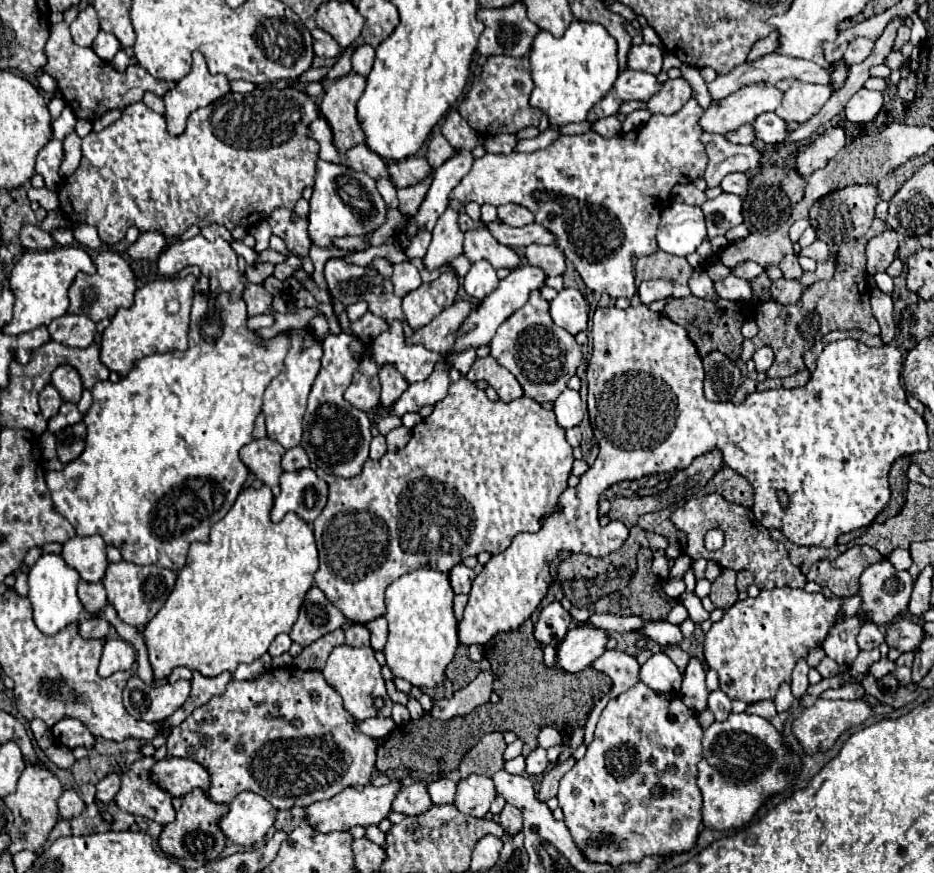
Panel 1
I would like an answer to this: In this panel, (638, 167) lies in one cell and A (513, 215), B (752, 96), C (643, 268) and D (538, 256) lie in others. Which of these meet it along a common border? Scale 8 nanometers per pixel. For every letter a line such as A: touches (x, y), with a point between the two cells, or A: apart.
A: touches (522, 206)
B: touches (698, 122)
C: touches (638, 257)
D: touches (561, 251)

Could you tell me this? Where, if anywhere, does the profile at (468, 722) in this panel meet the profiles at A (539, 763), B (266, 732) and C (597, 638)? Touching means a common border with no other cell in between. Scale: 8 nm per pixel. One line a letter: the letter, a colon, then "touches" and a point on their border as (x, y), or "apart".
A: touches (530, 751)
B: touches (376, 758)
C: touches (572, 672)

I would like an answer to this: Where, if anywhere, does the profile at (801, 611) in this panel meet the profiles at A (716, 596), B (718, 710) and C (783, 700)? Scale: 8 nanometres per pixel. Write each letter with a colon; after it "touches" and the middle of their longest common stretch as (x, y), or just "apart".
A: touches (731, 606)
B: touches (725, 693)
C: touches (779, 686)

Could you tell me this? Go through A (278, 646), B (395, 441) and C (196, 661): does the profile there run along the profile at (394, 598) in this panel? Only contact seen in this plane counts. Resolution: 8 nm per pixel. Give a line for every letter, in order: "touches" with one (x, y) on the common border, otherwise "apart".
A: apart
B: apart
C: apart

